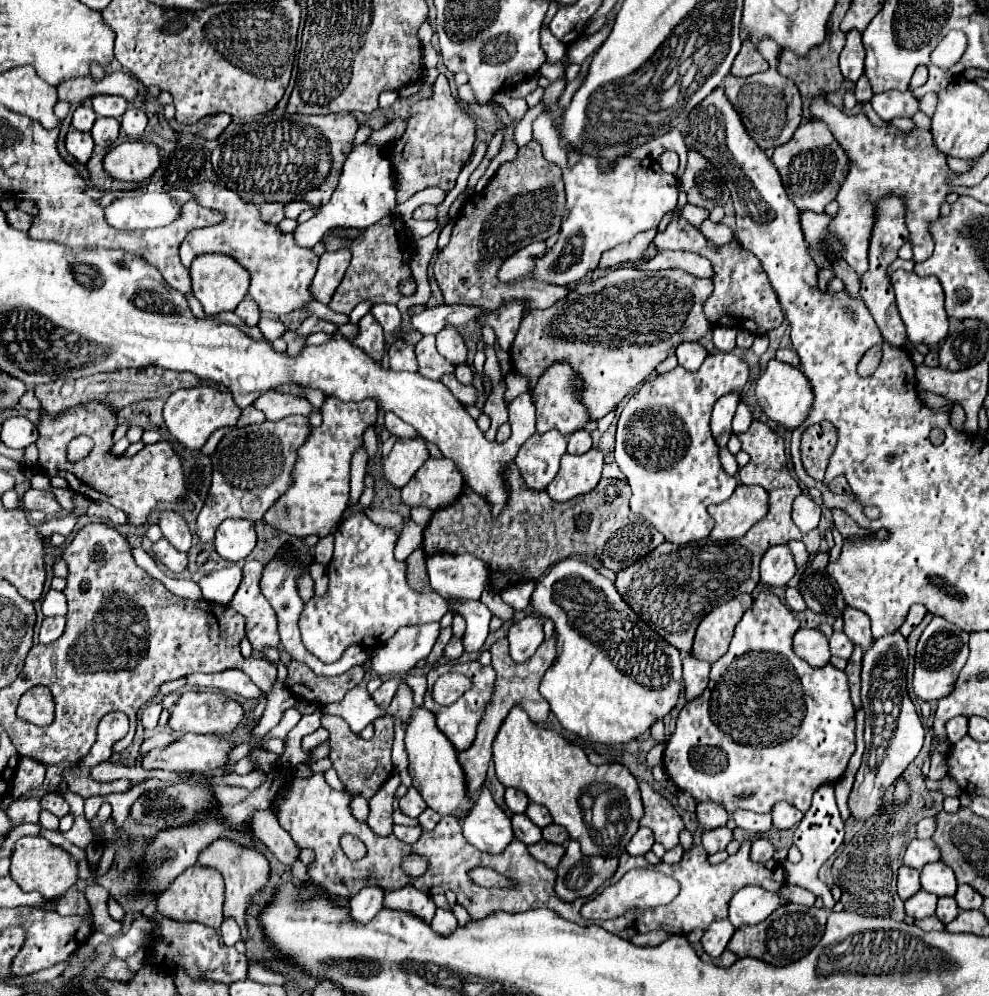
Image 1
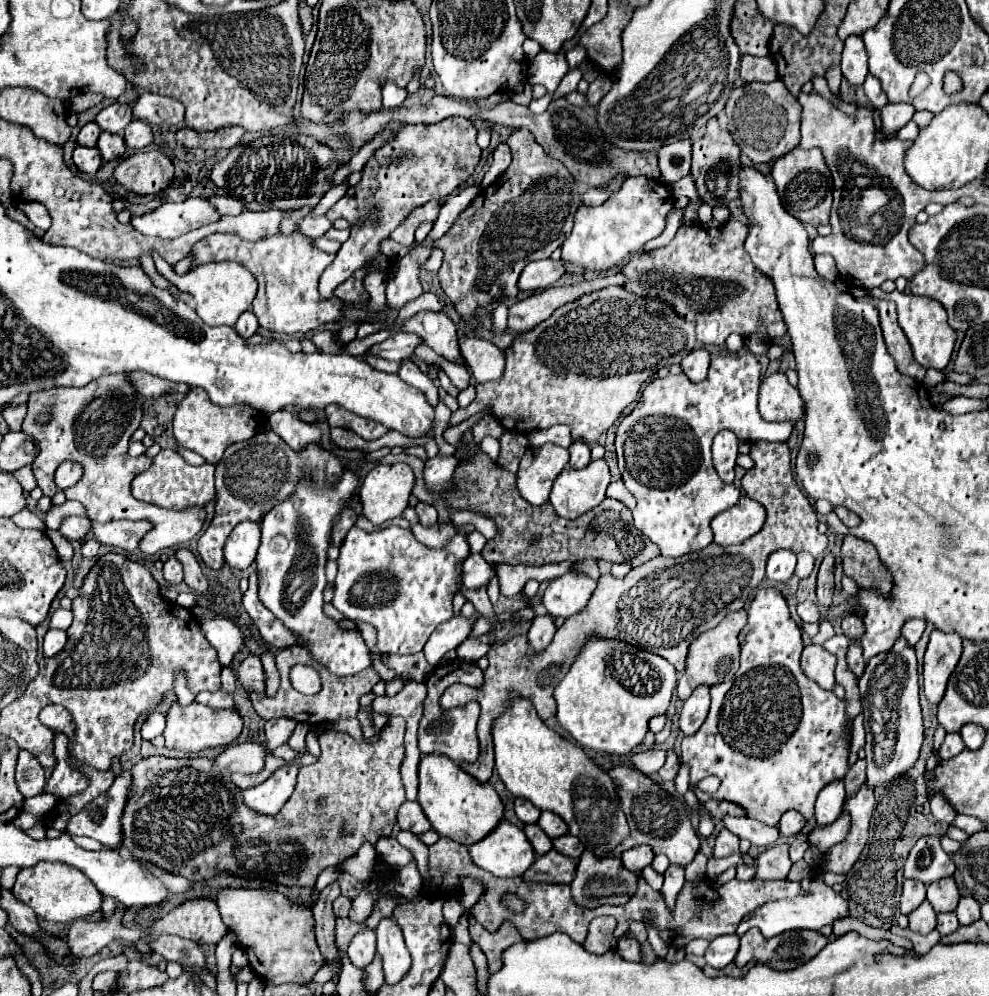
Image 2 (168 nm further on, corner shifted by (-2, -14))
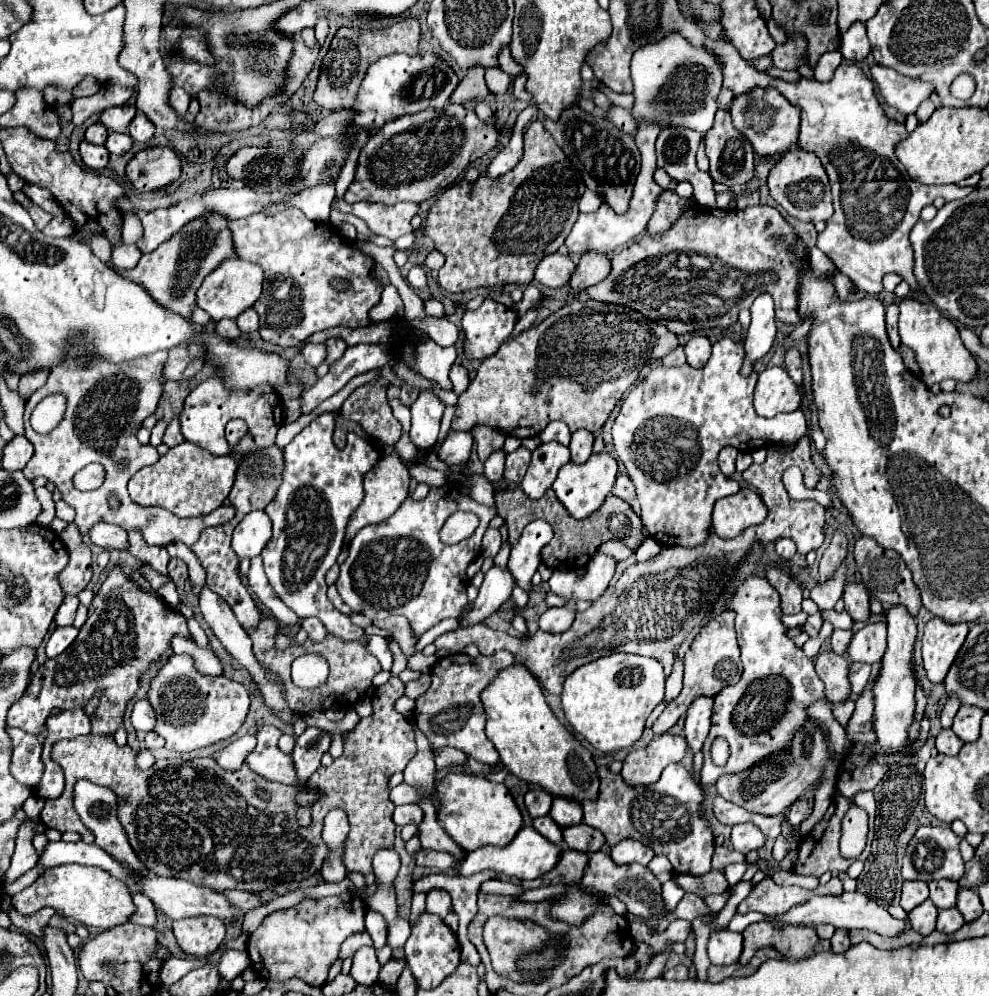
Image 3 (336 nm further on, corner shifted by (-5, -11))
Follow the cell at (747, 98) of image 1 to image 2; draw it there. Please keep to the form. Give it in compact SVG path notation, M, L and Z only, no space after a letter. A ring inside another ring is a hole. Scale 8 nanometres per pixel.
M781 80L773 82L749 82L741 88L735 88L725 106L729 118L729 132L741 152L753 164L773 162L789 154L799 144L799 126L801 126L801 106L797 98L785 88Z

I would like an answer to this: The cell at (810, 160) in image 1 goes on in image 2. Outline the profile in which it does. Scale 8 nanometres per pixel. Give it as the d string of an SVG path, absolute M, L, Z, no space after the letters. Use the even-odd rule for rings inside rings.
M795 148L787 156L779 158L771 168L771 178L777 186L777 194L781 198L783 208L791 216L795 216L801 222L809 222L813 226L829 224L833 180L829 176L829 168L825 166L825 160L823 160L819 148L813 148L813 150Z

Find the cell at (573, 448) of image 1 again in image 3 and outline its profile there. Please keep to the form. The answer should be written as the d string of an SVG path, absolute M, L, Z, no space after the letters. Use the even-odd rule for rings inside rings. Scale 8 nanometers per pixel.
M576 431L572 433L572 441L570 441L570 453L572 453L572 461L574 463L586 463L588 457L592 455L592 443L594 443L594 435L590 431Z

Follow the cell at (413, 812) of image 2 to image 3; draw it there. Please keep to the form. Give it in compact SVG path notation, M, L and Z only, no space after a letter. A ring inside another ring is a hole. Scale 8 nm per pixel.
M410 803L410 805L400 805L400 807L394 809L394 823L400 825L400 827L402 827L402 825L408 825L408 823L420 825L422 819L424 819L424 811L422 811L418 805L414 805L414 803Z

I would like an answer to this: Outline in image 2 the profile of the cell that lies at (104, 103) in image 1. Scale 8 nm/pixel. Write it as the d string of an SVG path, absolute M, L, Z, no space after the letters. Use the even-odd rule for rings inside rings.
M119 102L103 108L97 114L97 118L95 118L95 122L99 124L99 128L105 130L105 132L111 132L111 134L123 134L125 126L131 120L133 120L131 106L129 104L119 104Z

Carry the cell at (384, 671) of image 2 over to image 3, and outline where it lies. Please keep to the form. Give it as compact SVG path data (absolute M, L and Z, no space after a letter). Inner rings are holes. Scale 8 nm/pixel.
M416 653L407 657L407 668L419 671L423 674L430 673L433 665L437 662L435 655L424 656L422 653Z

